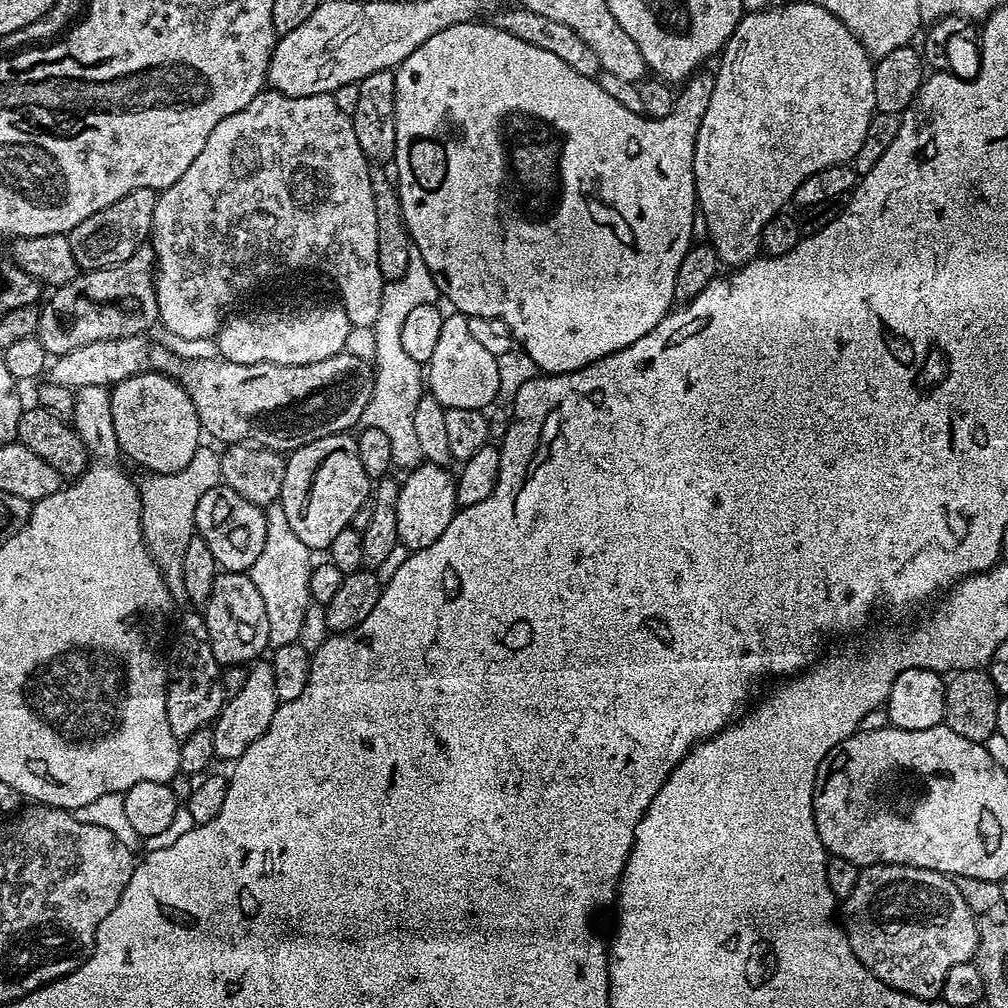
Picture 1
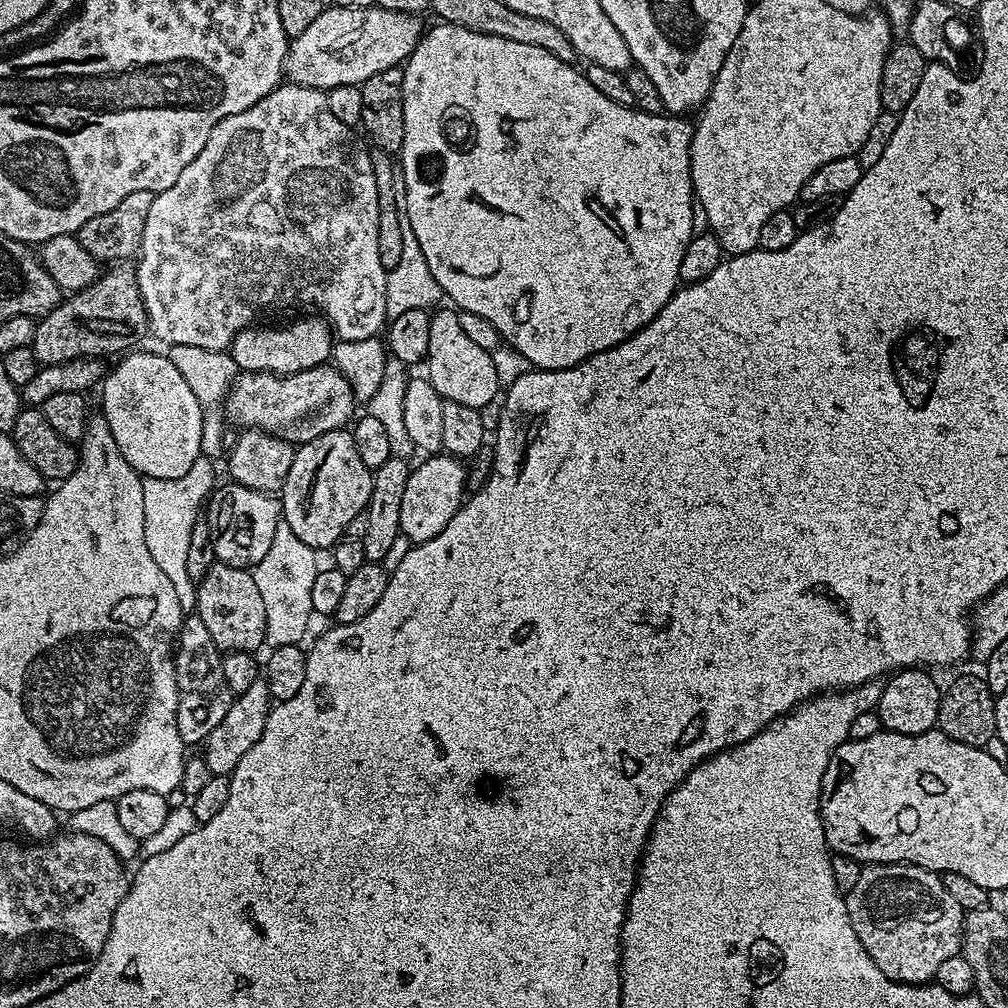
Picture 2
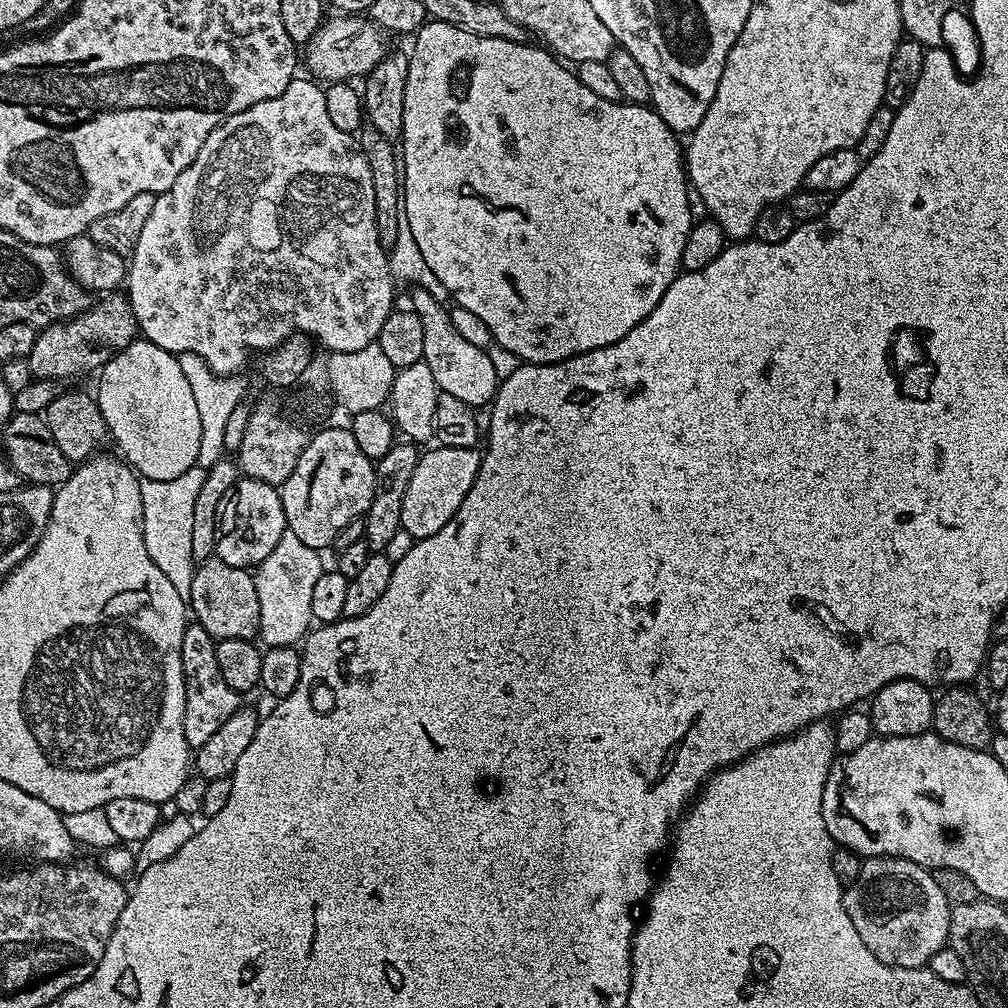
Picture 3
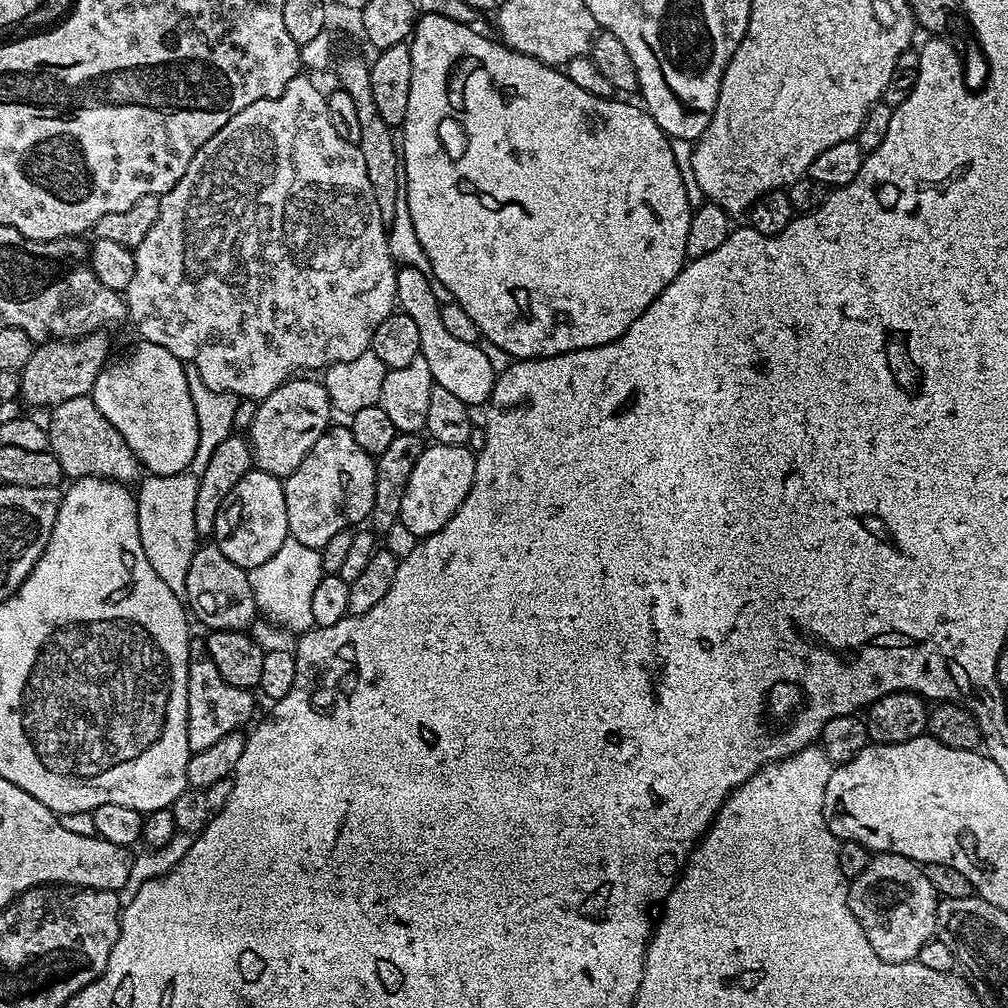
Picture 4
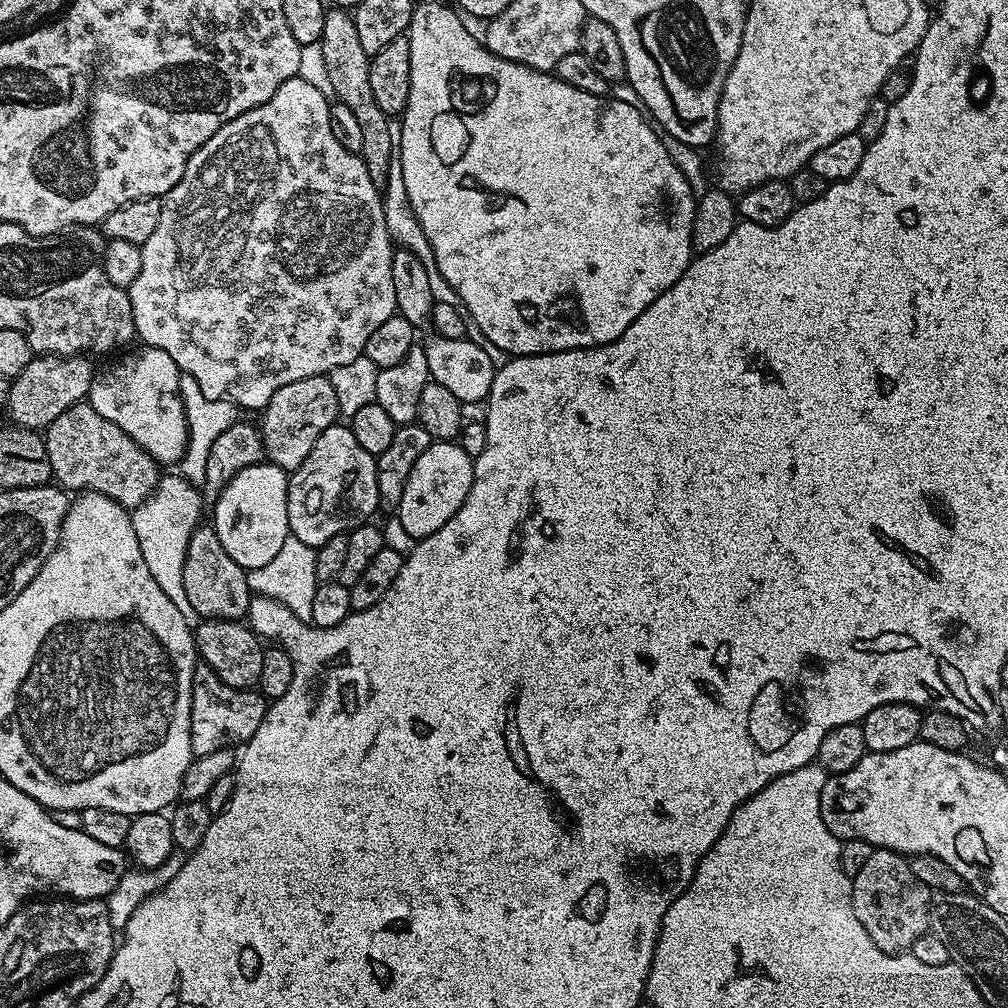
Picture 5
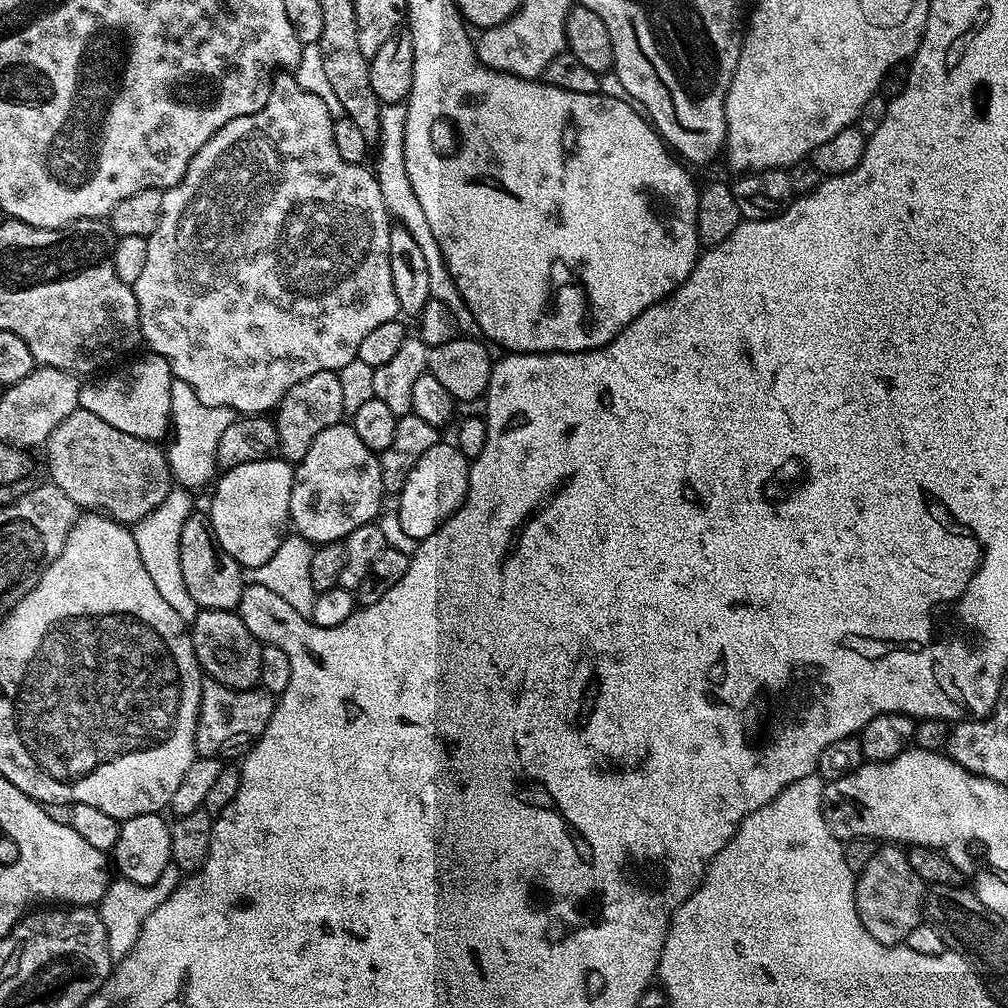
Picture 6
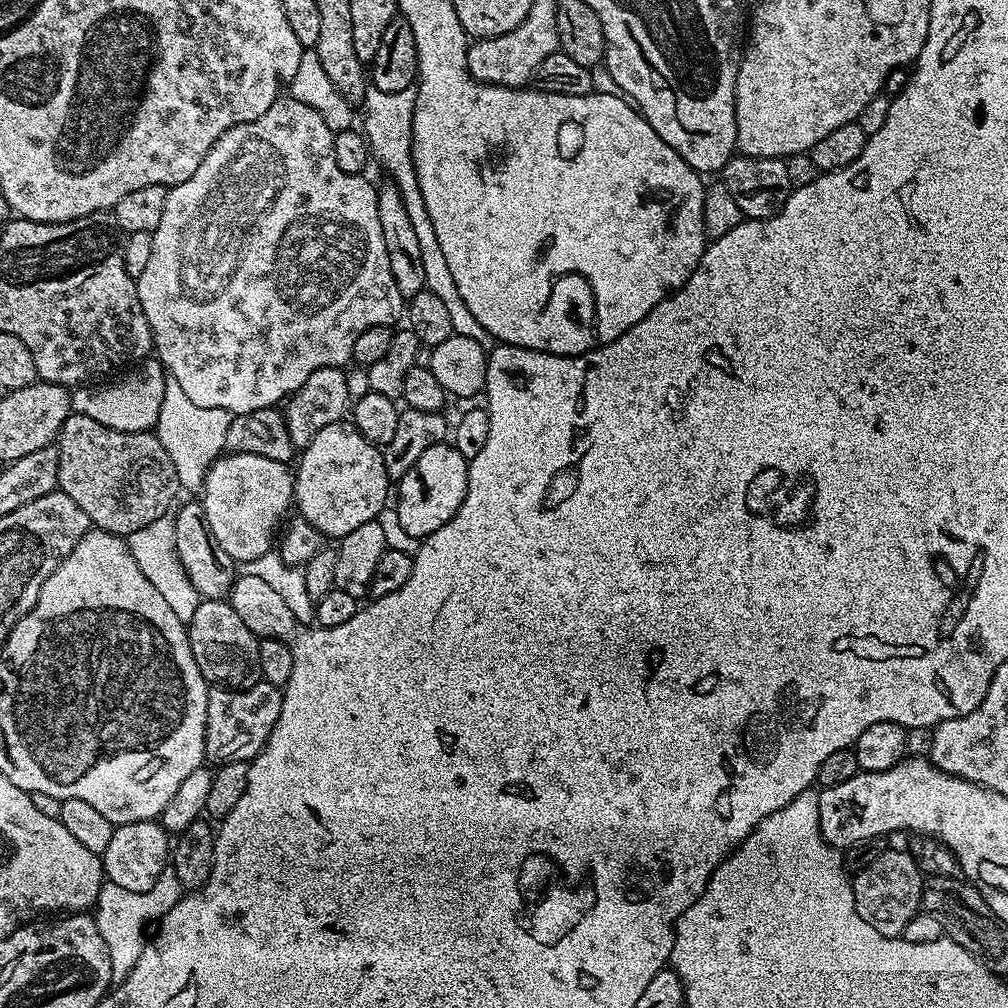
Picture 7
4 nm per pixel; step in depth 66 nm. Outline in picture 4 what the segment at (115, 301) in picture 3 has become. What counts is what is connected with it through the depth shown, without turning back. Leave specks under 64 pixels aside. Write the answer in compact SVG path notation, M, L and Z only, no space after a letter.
M101 330L99 332L92 332L89 336L77 336L71 340L45 340L43 342L37 343L35 347L32 349L32 353L30 354L30 362L26 362L26 366L23 368L20 375L20 395L19 399L23 401L25 405L33 404L36 408L45 408L45 410L51 409L53 406L61 404L62 402L66 402L66 398L78 398L79 396L86 396L89 395L92 391L92 387L94 386L94 382L98 378L98 374L101 370L103 370L104 365L109 363L110 355L108 356L108 351L111 350L112 344L108 341L107 331Z

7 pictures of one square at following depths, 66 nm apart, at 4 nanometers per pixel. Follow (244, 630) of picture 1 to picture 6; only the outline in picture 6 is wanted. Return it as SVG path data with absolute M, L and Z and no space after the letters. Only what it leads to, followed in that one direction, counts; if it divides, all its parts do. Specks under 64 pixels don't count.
M194 510L182 526L180 569L182 578L186 581L186 590L190 590L190 598L194 598L197 609L209 612L239 609L245 586L242 567L219 544L207 511Z

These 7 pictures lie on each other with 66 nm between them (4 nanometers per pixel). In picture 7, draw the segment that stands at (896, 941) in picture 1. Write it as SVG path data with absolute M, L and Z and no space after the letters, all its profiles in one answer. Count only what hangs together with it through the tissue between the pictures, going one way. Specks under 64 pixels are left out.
M889 850L883 852L878 858L874 858L874 862L870 862L870 866L866 866L866 870L855 873L850 880L850 890L854 894L854 902L858 914L866 922L870 922L873 932L878 934L886 934L897 938L903 937L904 927L916 913L922 908L924 898L924 881L926 877L921 872L918 865L914 862L912 855L906 850Z

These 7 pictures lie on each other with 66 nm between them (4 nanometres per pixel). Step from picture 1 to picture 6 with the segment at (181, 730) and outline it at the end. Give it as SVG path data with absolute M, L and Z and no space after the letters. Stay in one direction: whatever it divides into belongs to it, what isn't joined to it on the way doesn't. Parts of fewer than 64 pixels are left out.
M205 679L200 686L200 705L198 706L198 722L196 723L196 755L214 756L225 758L224 756L239 757L241 753L252 747L256 739L266 730L266 726L272 717L274 700L269 693L259 687L249 688L227 688L216 680Z

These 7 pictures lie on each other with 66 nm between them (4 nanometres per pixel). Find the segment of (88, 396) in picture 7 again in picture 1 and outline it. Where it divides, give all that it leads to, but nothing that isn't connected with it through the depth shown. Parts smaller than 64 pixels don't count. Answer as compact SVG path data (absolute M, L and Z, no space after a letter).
M143 372L111 389L114 434L121 453L149 473L177 472L201 447L200 419L184 388L163 372Z

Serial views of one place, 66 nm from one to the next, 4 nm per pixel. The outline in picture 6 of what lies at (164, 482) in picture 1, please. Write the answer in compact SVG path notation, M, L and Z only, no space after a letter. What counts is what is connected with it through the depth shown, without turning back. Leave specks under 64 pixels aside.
M173 487L171 492L162 498L162 502L146 518L137 524L131 525L134 546L138 546L138 558L142 558L142 566L146 566L146 574L154 582L158 594L170 605L170 610L175 610L178 618L191 622L198 611L194 598L190 598L190 590L186 590L186 581L182 578L180 569L180 543L182 542L182 526L186 518L194 511L192 504L193 493L187 488Z

